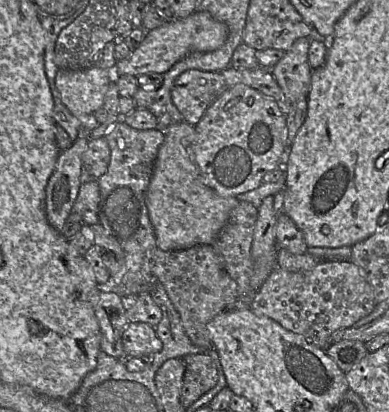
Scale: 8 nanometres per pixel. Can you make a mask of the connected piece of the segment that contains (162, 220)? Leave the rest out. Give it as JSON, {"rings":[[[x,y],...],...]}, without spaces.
{"rings":[[[185,121],[171,125],[164,136],[145,195],[157,247],[167,252],[189,249],[195,245],[213,245],[239,200],[237,197],[220,196],[204,184],[193,154],[193,125]]]}

